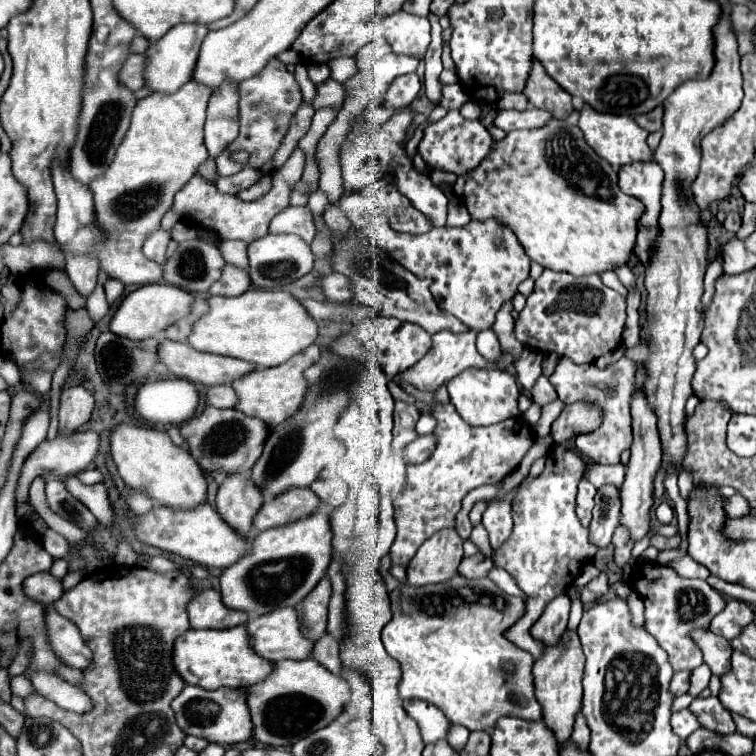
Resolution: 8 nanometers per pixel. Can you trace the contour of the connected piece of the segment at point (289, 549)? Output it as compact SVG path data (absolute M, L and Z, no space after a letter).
M318 510L306 518L264 530L256 534L252 552L226 568L220 576L224 604L228 608L248 612L250 618L276 608L294 606L322 580L332 560L332 552L332 530L328 526L326 510Z

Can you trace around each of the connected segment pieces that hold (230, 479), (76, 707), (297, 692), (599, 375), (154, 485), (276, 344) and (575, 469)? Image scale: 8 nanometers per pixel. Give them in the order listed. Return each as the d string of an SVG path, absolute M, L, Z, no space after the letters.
M228 474L216 496L216 508L220 516L240 534L252 532L252 518L260 510L262 502L262 490L242 474Z
M36 672L32 676L32 686L40 696L50 698L52 702L56 702L60 708L64 708L68 712L84 714L84 712L92 710L90 696L86 696L86 692L68 684L60 676L46 674L46 672Z
M306 658L306 660L280 660L272 664L272 672L262 680L256 682L252 686L246 688L248 694L248 708L252 714L252 738L268 744L268 746L292 746L294 742L306 738L308 734L328 726L328 722L332 722L344 708L344 704L350 700L350 690L346 686L346 682L340 676L334 676L332 672L328 672L320 662L316 662L314 658Z
M560 358L550 384L556 388L558 398L564 404L572 404L578 400L600 404L604 410L604 422L592 434L584 434L576 438L578 452L598 464L620 464L620 456L624 450L632 446L632 416L630 416L630 400L636 392L636 364L628 358L620 358L604 370L598 370L594 364L574 364L568 358Z
M120 424L112 430L110 444L112 460L126 486L142 490L156 502L156 506L164 506L170 510L192 510L206 502L208 484L202 468L190 452L174 446L166 432L132 424Z
M248 290L236 298L210 296L208 306L208 314L194 322L188 344L200 352L240 358L260 368L282 364L292 358L292 354L308 348L318 334L316 322L290 292Z
M560 444L552 446L546 456L544 472L536 480L524 484L512 502L512 536L494 550L494 564L508 570L516 578L518 588L526 594L524 618L516 620L504 636L516 648L528 652L534 662L542 658L544 644L530 636L532 624L540 618L544 606L552 598L568 592L574 578L580 574L580 568L584 568L584 562L592 562L596 554L596 546L588 542L588 530L582 528L574 512L576 486L584 476L584 468L586 462L580 456Z

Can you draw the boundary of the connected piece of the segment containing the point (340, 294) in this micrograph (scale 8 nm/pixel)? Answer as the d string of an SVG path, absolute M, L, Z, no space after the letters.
M330 274L322 280L322 292L328 300L334 300L334 302L350 302L352 300L352 282L348 276L344 274Z

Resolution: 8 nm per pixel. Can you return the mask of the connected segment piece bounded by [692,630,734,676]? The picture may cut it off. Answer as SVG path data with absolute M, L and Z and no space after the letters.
M696 630L696 634L692 634L692 638L704 652L704 662L708 664L712 674L724 676L730 672L730 668L732 668L730 658L732 658L734 650L726 638L720 638L720 636L716 636L712 632L704 632L704 630Z

